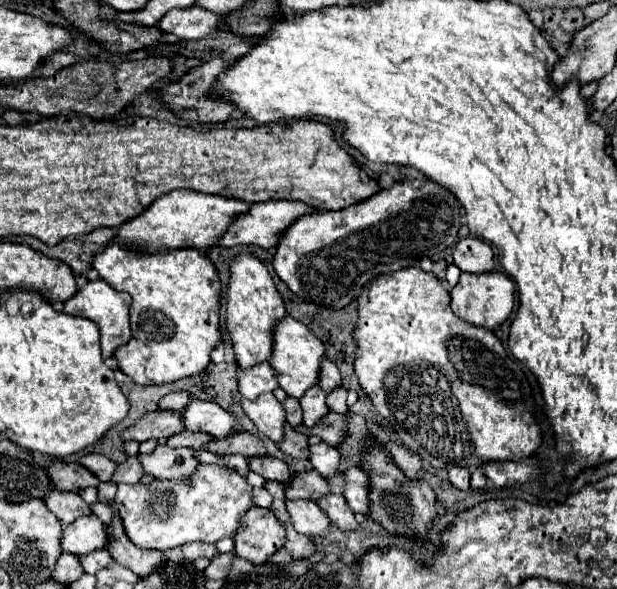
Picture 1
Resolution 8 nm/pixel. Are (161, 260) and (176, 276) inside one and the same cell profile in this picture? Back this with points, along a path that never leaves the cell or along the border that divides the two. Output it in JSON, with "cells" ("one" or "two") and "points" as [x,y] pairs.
{"cells":"one","points":[[167,267]]}

